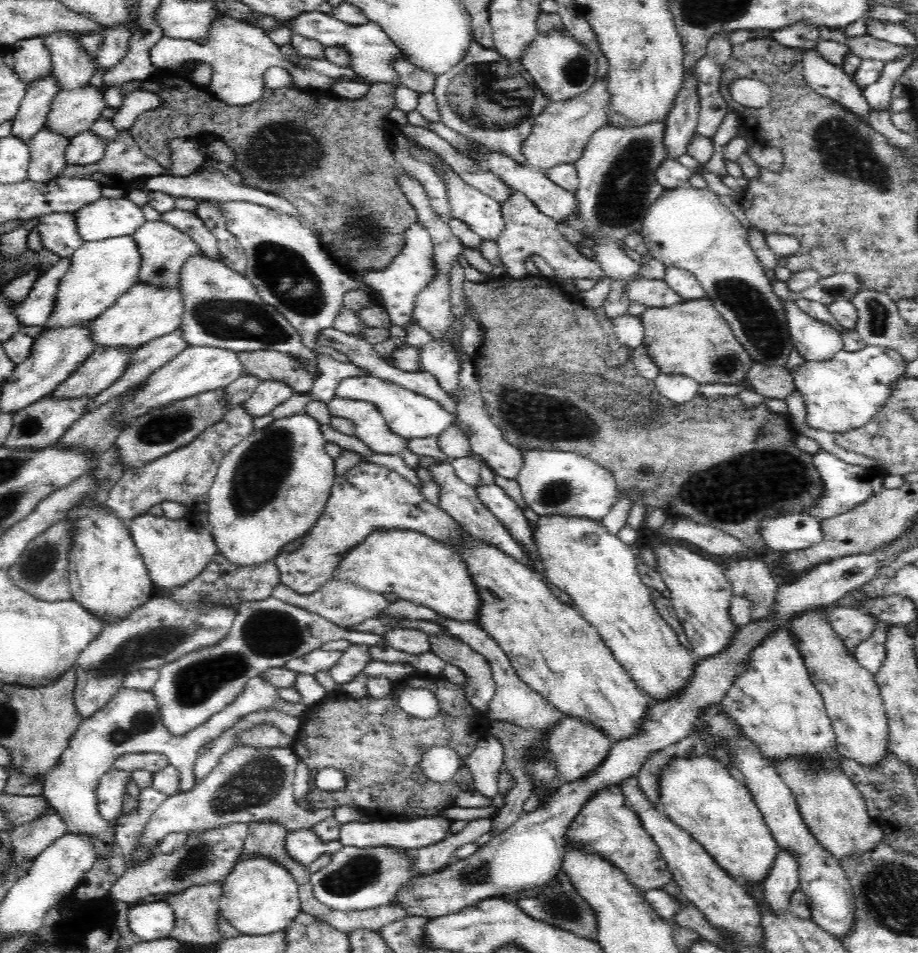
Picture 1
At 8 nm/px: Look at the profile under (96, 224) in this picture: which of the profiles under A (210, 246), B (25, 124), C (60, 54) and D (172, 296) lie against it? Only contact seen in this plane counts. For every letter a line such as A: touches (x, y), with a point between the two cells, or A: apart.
A: touches (143, 215)
B: apart
C: apart
D: apart

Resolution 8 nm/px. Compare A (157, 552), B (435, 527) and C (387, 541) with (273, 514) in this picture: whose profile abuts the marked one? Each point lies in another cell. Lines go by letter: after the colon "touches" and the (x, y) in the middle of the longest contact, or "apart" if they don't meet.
A: touches (210, 532)
B: touches (324, 510)
C: apart

